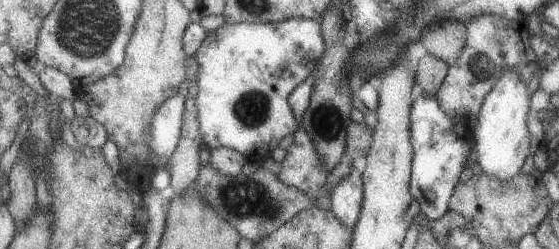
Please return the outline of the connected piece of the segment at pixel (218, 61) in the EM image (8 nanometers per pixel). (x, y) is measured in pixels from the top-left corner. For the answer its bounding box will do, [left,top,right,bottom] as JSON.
[193,18,324,159]

